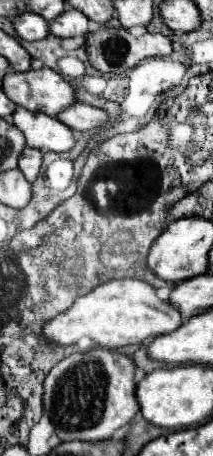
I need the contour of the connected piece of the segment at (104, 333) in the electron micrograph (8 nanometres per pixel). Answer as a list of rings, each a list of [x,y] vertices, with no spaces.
[[[121,278],[109,280],[89,294],[77,298],[67,312],[55,316],[45,324],[43,336],[63,346],[75,344],[83,336],[89,336],[95,344],[117,350],[121,346],[145,344],[157,336],[175,332],[179,322],[183,322],[179,310],[171,302],[159,300],[155,288],[149,282],[137,278]]]

